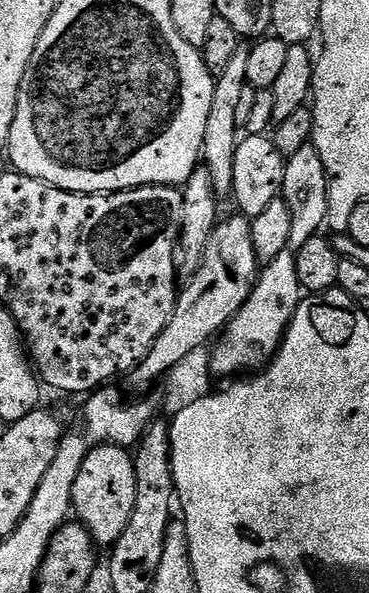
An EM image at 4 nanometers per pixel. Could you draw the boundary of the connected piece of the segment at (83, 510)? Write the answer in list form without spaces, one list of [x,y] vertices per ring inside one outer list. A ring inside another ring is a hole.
[[[97,445],[85,455],[85,463],[81,463],[81,471],[77,471],[77,483],[73,483],[71,503],[74,516],[86,527],[96,546],[113,547],[121,535],[125,535],[135,510],[138,486],[135,458],[124,446]]]

